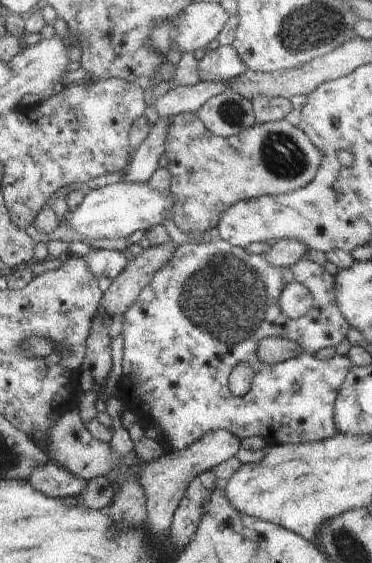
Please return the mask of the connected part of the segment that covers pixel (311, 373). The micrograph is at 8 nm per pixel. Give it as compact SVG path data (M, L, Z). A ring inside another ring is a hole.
M223 238L219 241L211 239L210 242L201 242L199 244L184 243L178 246L177 251L175 251L175 257L171 261L168 261L165 267L161 267L155 273L153 281L141 290L139 301L129 311L123 313L122 316L120 333L124 340L123 361L122 376L121 381L119 381L117 396L123 402L125 408L139 412L142 416L147 416L154 423L159 423L161 429L163 429L163 433L165 433L165 439L162 443L167 446L171 445L171 449L187 449L190 445L199 441L206 433L219 430L230 431L240 440L253 437L253 435L260 435L265 440L267 446L285 443L295 443L295 445L299 445L299 443L315 443L315 441L331 439L331 437L335 437L335 435L340 433L340 431L337 431L337 425L335 425L335 405L341 388L344 387L345 381L348 380L348 375L353 371L354 366L351 363L351 359L346 355L335 355L328 360L317 359L317 351L321 351L323 347L335 347L339 345L344 338L348 337L349 330L352 327L349 325L349 321L343 317L343 313L341 313L339 305L337 305L337 297L335 297L335 276L331 275L329 271L325 271L322 265L303 258L299 263L291 265L291 267L275 267L275 265L269 263L266 254L247 253L246 248L235 246ZM295 282L307 285L314 295L313 309L299 319L291 319L279 305L279 297L281 297L283 290L289 284ZM271 337L285 338L289 341L300 343L303 348L303 353L299 357L295 357L295 359L289 359L278 364L269 365L268 363L263 363L259 359L259 355L257 355L259 341ZM239 363L247 363L255 371L253 387L243 398L238 397L232 392L229 383L231 373Z

